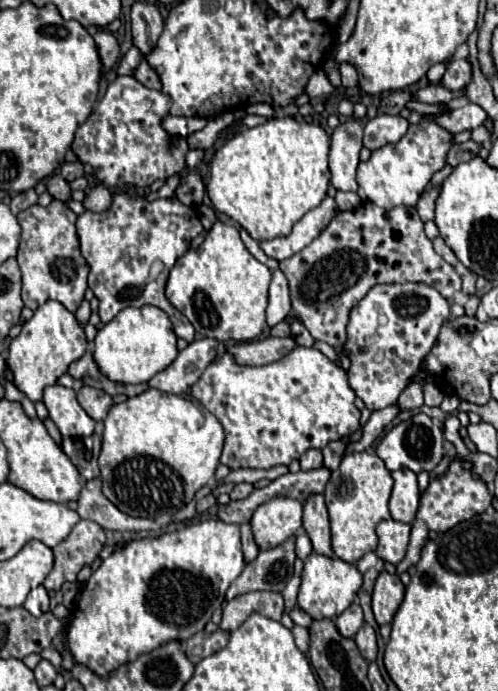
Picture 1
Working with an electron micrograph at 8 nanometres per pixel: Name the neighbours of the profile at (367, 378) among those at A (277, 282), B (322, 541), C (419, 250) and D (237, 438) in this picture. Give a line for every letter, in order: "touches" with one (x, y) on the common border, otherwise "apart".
A: apart
B: apart
C: touches (388, 283)
D: touches (348, 383)

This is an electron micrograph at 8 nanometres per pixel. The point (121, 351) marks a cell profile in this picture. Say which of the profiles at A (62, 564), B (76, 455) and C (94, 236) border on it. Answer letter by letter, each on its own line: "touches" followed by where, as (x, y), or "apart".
A: apart
B: apart
C: touches (140, 306)

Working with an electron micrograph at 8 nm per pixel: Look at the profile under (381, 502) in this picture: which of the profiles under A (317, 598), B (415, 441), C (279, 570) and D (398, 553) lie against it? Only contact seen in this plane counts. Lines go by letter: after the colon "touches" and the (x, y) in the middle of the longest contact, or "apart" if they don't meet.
A: touches (345, 560)
B: touches (382, 460)
C: apart
D: touches (376, 531)

